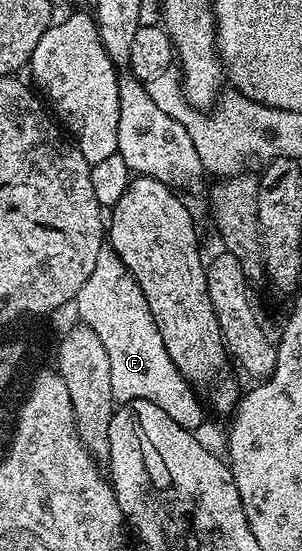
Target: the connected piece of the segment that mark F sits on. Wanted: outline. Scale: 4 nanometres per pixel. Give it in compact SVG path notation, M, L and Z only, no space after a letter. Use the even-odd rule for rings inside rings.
M104 248L101 256L97 256L97 265L89 280L81 284L73 306L79 309L78 321L95 332L97 340L101 340L105 346L105 353L109 356L109 380L113 384L116 403L149 400L157 404L157 408L161 408L169 420L181 424L181 428L198 431L198 426L203 422L204 403L181 377L173 360L169 360L169 352L165 352L165 344L161 340L161 332L157 332L149 304L137 280L114 250Z

